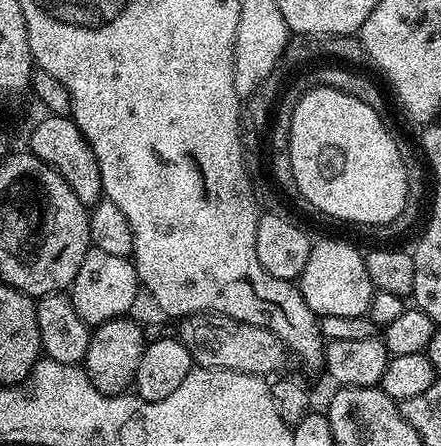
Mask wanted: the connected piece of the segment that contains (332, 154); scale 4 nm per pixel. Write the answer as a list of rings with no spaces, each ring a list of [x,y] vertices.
[[[312,87],[311,90],[305,91],[299,97],[299,101],[293,110],[293,116],[289,122],[289,152],[291,153],[291,169],[295,177],[295,185],[297,186],[296,194],[302,195],[311,206],[317,211],[322,211],[325,215],[330,215],[333,219],[342,219],[345,223],[385,223],[392,224],[395,217],[399,217],[399,213],[403,209],[405,199],[409,196],[409,171],[405,163],[401,160],[401,151],[397,148],[397,143],[393,140],[391,132],[385,128],[386,120],[379,113],[370,111],[367,105],[363,105],[363,101],[351,97],[351,93],[337,92],[330,87]]]

